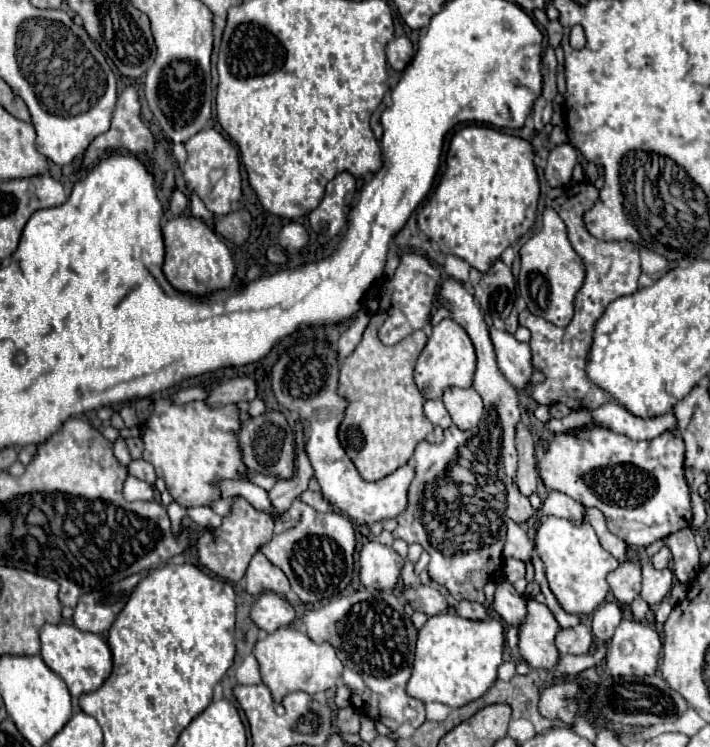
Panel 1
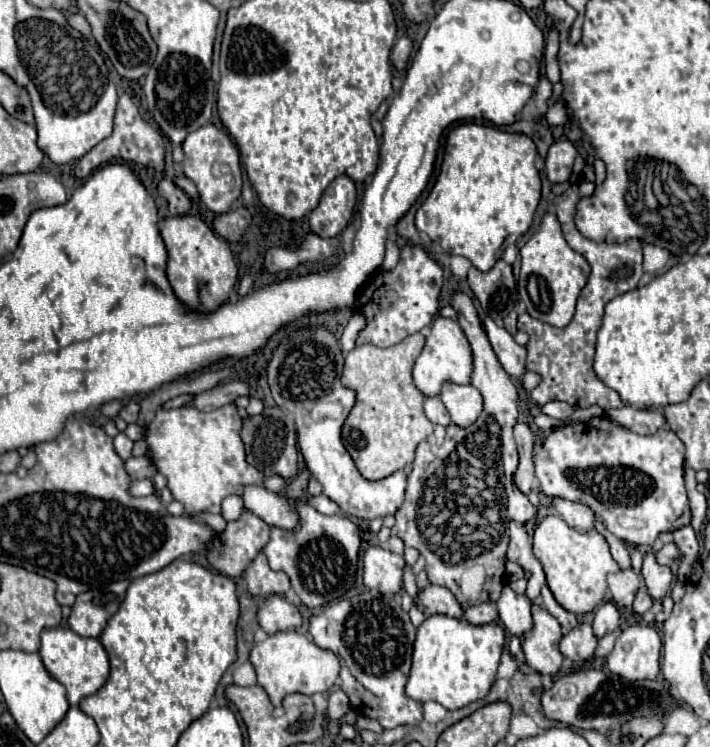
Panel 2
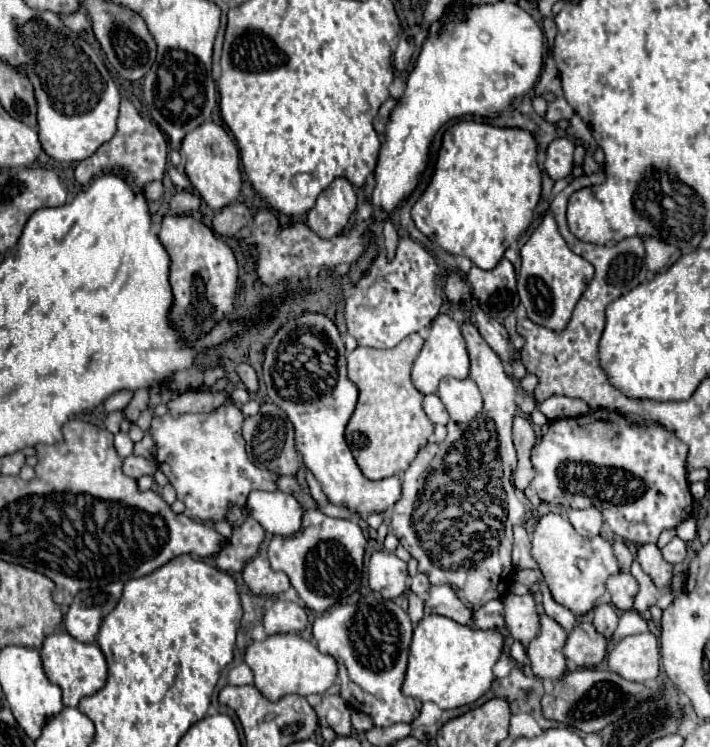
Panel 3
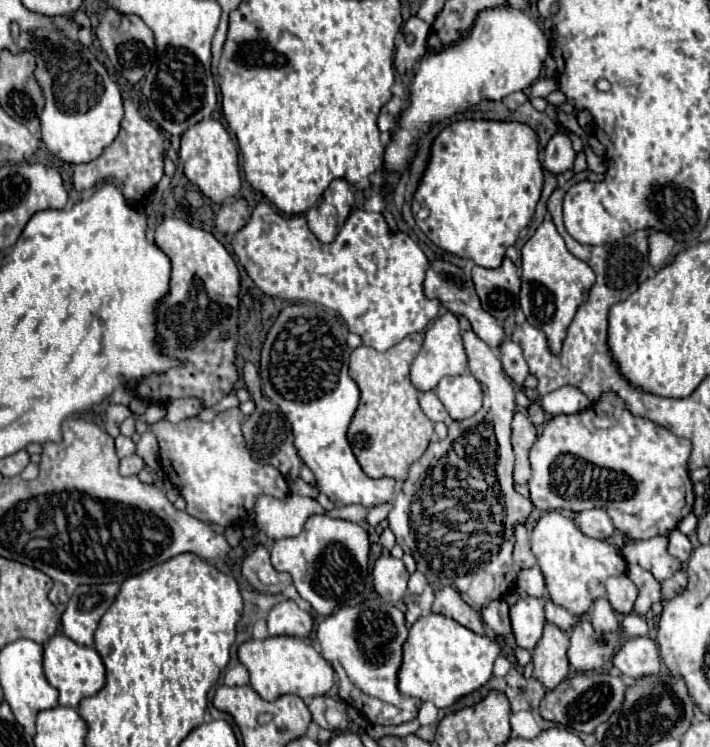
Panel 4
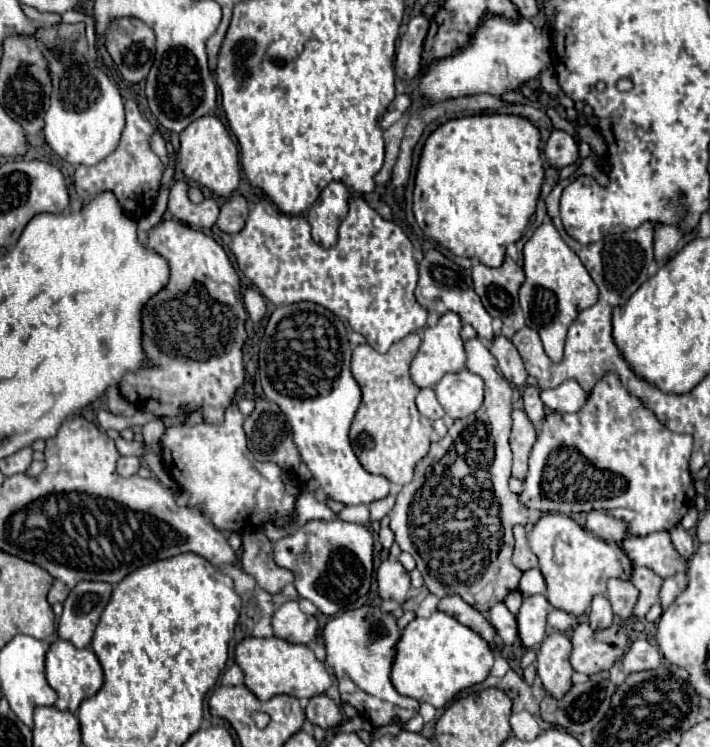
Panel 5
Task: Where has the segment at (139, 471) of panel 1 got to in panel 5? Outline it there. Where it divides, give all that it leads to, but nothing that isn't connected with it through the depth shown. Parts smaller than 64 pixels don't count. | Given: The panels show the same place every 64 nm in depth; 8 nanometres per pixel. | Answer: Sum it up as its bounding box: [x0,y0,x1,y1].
[118,456,142,476]

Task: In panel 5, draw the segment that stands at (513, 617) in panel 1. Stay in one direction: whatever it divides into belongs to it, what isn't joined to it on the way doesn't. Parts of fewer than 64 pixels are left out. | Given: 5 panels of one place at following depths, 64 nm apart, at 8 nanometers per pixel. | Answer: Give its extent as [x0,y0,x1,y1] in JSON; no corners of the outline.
[516,594,550,648]

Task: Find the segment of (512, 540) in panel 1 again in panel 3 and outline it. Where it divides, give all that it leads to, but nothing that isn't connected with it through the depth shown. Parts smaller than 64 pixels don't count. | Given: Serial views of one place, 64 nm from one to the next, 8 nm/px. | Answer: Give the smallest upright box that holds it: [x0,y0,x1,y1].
[512,526,538,570]

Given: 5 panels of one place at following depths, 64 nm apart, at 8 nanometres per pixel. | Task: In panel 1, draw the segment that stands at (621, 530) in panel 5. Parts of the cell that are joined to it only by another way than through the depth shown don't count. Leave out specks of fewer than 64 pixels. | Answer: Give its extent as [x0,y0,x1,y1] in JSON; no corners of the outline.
[540,490,584,522]

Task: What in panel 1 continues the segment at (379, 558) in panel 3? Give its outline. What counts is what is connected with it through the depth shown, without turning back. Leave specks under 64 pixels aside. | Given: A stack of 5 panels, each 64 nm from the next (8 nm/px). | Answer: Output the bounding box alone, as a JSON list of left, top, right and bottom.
[360,542,404,590]

